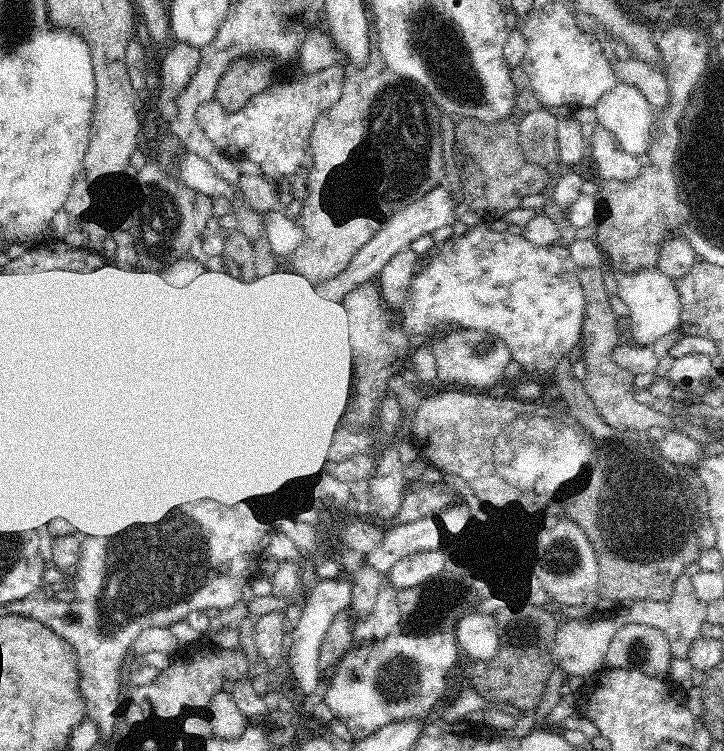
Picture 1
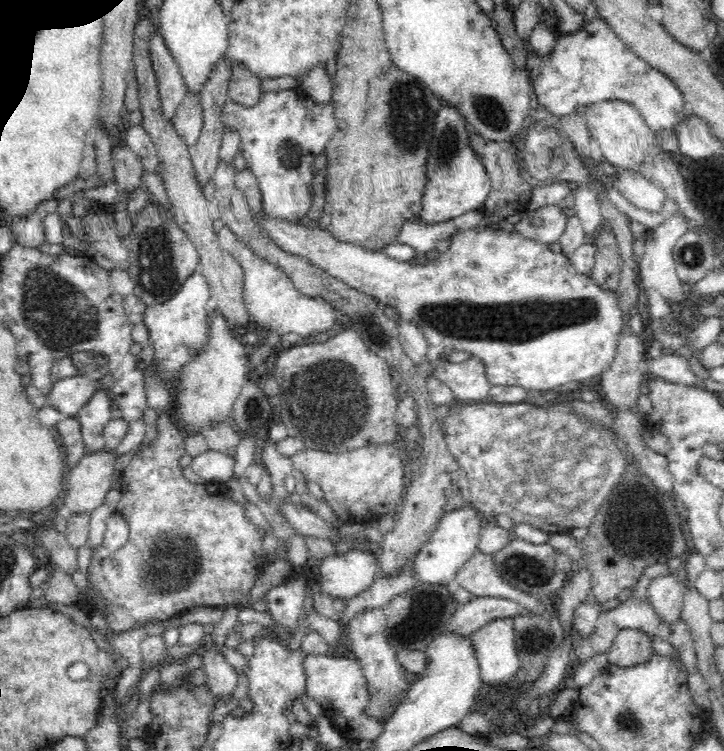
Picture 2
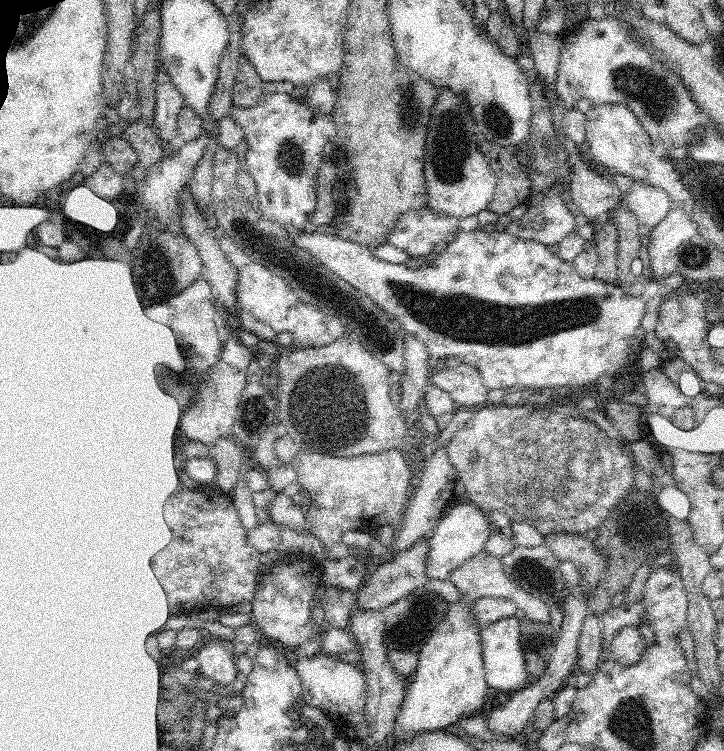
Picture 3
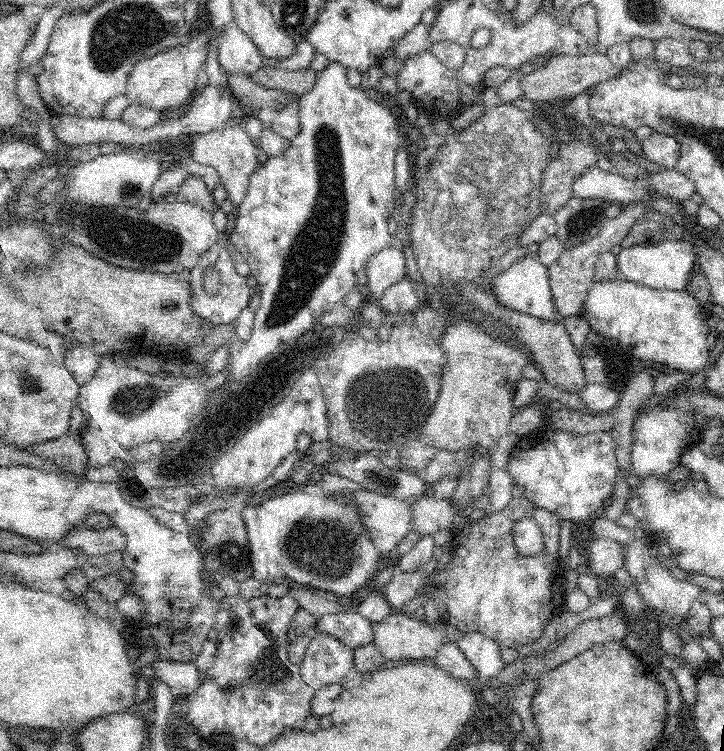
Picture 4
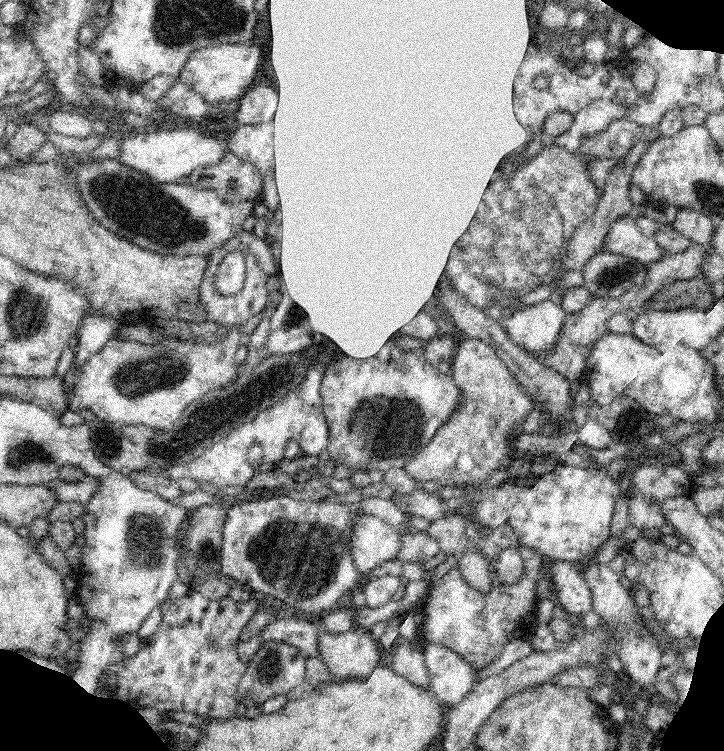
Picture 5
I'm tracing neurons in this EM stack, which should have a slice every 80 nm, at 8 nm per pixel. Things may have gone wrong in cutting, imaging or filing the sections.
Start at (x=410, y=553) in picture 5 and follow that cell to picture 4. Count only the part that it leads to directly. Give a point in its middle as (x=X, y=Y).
(x=430, y=514)

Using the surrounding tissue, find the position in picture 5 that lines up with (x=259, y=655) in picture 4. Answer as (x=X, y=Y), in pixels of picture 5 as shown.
(x=199, y=629)

